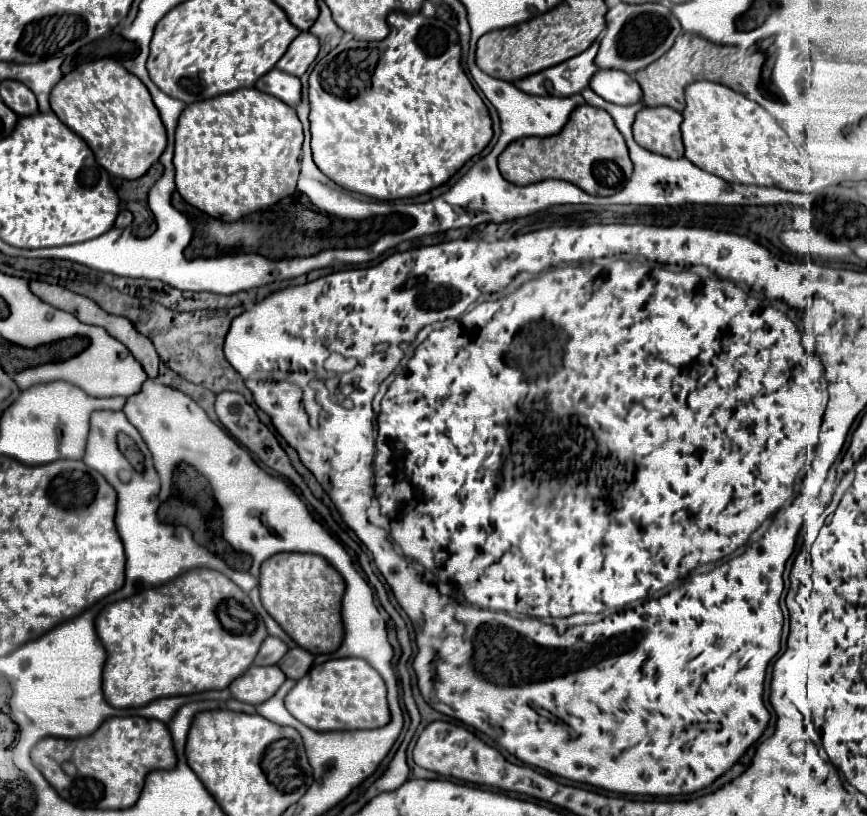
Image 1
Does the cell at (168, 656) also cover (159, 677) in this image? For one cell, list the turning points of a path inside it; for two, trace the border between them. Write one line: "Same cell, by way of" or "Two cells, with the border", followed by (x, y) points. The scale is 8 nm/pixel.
Same cell, by way of (167, 672)

